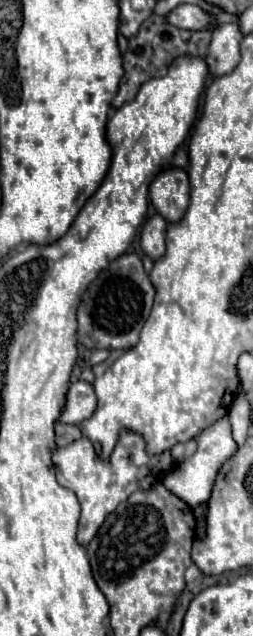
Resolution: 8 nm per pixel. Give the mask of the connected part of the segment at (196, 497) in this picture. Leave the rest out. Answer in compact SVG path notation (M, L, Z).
M225 415L223 419L215 421L211 427L207 427L199 437L197 437L197 451L183 461L181 465L177 465L177 469L173 469L165 479L163 485L175 493L177 497L181 497L183 501L187 501L191 507L195 507L201 501L207 501L211 497L211 489L213 489L213 481L223 465L223 461L227 461L237 449L237 443L231 437L231 423L229 423L229 415Z

